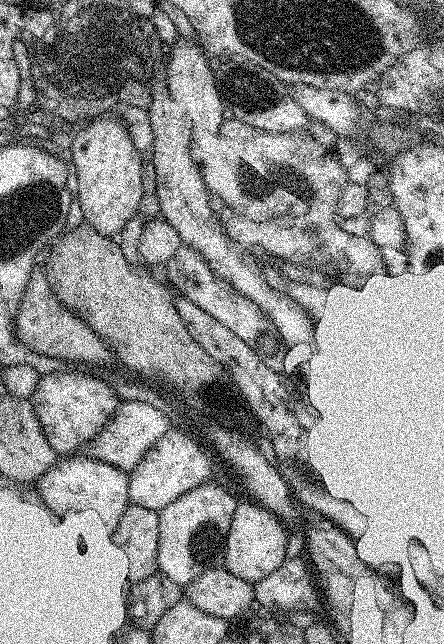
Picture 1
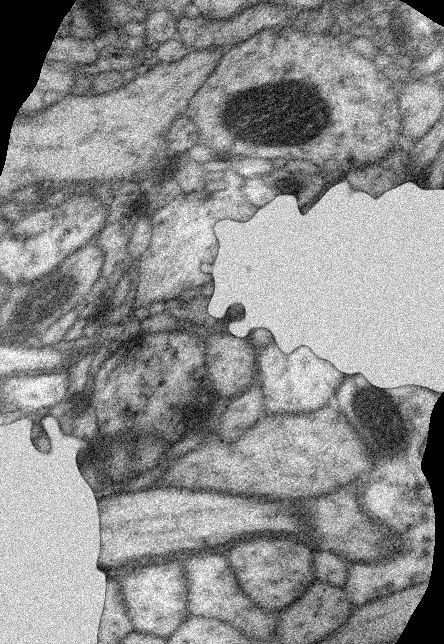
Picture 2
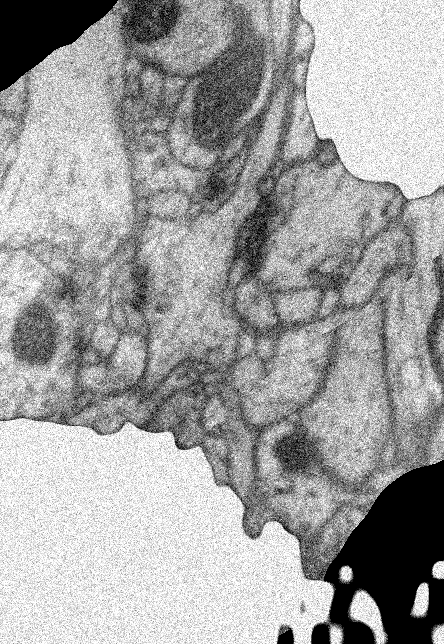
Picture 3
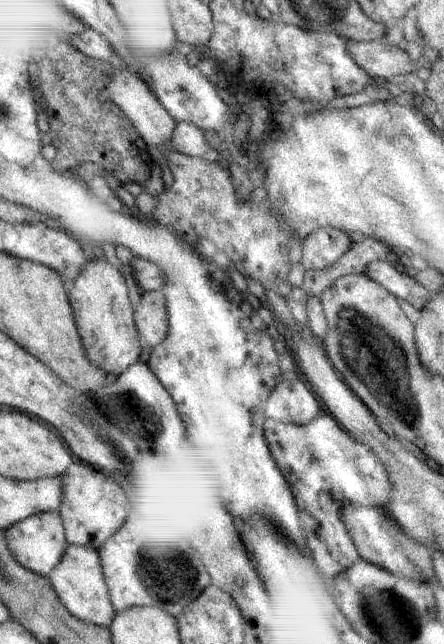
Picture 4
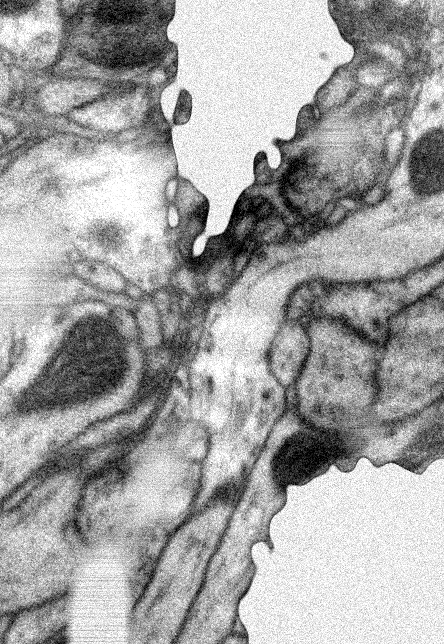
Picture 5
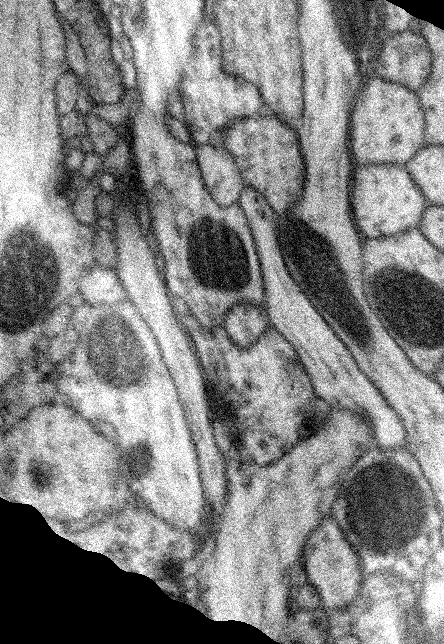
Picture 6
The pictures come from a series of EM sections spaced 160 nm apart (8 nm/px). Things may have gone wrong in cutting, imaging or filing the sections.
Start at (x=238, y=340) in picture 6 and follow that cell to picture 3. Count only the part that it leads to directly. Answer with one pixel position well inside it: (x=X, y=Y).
(x=301, y=142)

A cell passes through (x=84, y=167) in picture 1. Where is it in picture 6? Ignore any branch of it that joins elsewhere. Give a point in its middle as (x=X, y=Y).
(x=266, y=153)

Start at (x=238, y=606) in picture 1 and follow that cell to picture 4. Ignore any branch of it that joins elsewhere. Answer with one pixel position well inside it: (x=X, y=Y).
(x=144, y=638)

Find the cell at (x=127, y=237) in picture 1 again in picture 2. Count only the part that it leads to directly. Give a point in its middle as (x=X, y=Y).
(x=244, y=409)

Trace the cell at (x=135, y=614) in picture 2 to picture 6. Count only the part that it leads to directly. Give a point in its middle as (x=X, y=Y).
(x=384, y=202)

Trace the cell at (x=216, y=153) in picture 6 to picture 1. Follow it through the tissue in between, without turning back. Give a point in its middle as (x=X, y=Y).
(x=159, y=240)

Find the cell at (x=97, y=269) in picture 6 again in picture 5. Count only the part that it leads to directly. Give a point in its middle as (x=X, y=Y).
(x=147, y=313)

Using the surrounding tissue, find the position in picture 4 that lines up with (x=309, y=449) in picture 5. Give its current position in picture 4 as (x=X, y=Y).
(x=125, y=412)

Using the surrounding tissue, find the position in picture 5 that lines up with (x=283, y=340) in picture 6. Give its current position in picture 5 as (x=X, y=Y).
(x=213, y=485)

